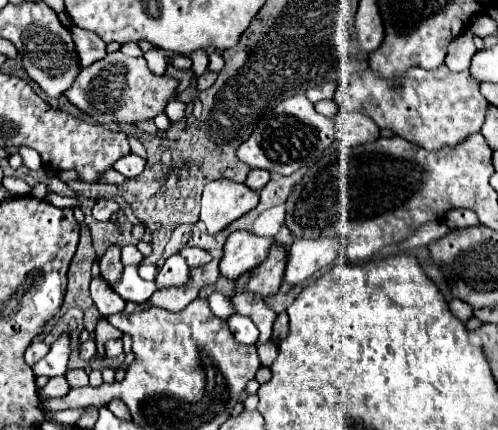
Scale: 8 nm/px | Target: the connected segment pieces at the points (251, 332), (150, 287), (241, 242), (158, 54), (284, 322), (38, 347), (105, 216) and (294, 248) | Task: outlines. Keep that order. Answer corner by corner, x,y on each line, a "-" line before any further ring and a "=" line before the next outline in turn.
234,314
228,318
228,326
234,334
234,338
242,344
256,344
258,340
258,328
256,324
252,324
252,320
248,320
248,316
240,316
=
124,266
122,276
112,286
128,302
146,302
158,288
156,280
142,280
136,272
136,266
=
232,232
224,244
224,256
218,264
220,274
228,280
238,280
240,274
266,260
272,242
272,238
256,236
252,232
=
150,50
144,54
148,68
152,74
164,74
166,72
166,52
164,50
=
280,312
274,320
274,330
272,330
272,340
276,344
280,344
288,334
288,314
286,312
=
32,342
32,344
26,348
26,354
24,354
26,364
28,364
28,366
36,364
38,360
42,360
42,358
48,354
48,350
50,350
48,344
44,344
44,342
=
100,199
92,208
92,216
96,220
110,220
110,216
116,212
118,212
118,204
111,199
=
316,238
316,240
294,240
290,246
290,258
284,280
288,284
302,284
312,278
320,268
332,264
344,248
340,238

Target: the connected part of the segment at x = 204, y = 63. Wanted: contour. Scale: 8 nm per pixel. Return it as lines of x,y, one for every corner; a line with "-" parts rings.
198,50
198,52
194,52
192,56
192,72
196,74
196,78
200,76
200,74
204,74
204,70
208,68
208,56
206,56
206,52
204,50

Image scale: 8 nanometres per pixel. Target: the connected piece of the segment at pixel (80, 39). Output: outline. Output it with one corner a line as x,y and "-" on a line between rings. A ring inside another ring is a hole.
72,26
70,32
72,32
72,40
76,44
76,54
78,54
82,68
86,68
106,56
106,44
94,32
82,30
78,26

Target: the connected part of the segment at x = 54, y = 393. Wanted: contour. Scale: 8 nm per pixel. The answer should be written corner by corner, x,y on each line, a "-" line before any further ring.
66,376
50,378
48,384
38,390
38,398
62,398
68,394
68,390
70,390
70,386
66,382

